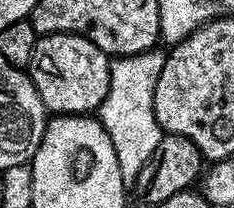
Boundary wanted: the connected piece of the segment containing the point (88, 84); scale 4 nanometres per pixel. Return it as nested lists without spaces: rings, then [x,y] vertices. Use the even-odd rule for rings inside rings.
[[[41,35],[34,45],[34,57],[30,61],[27,73],[32,78],[34,89],[38,89],[38,97],[43,101],[45,108],[52,115],[86,115],[99,112],[102,101],[110,89],[110,57],[94,41],[81,35]]]

